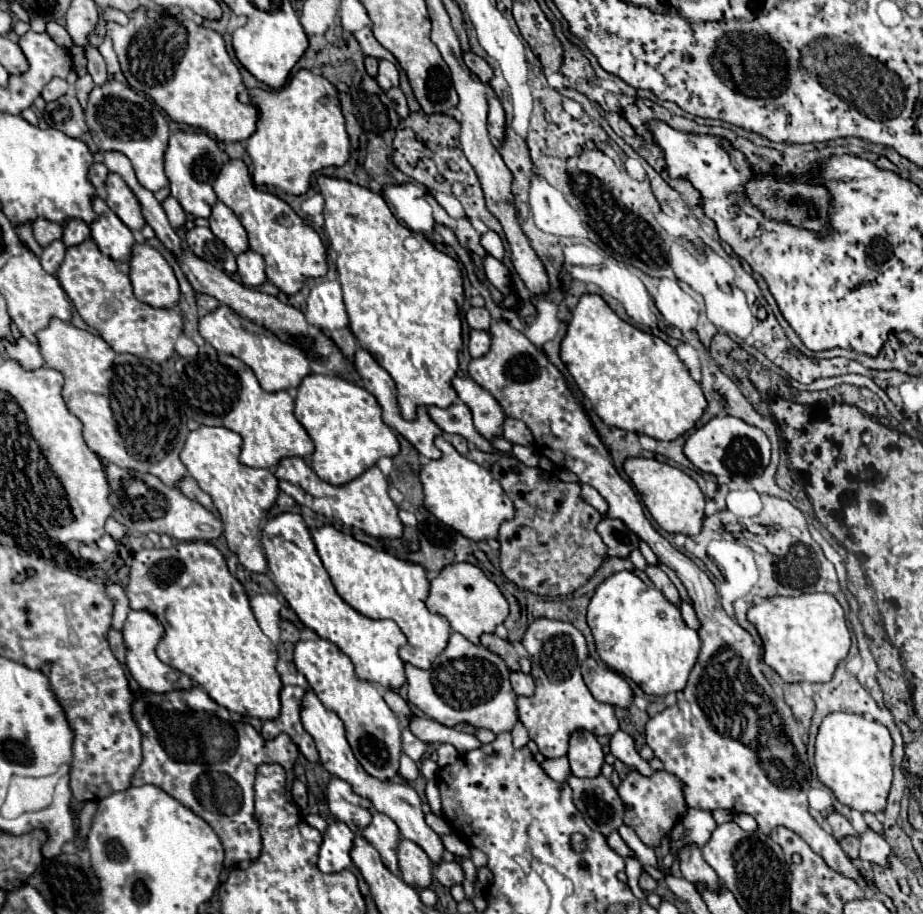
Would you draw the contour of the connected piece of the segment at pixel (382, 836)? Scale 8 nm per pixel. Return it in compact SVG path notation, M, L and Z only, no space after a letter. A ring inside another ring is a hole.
M371 811L371 813L373 813L373 821L369 827L363 829L363 837L381 853L383 865L393 875L401 875L399 863L397 863L397 845L401 841L401 833L387 815L377 811Z

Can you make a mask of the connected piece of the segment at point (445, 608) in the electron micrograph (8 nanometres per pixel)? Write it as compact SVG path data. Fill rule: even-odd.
M453 563L443 567L431 581L427 609L447 617L451 629L461 633L471 643L479 643L483 633L493 633L495 625L503 623L509 615L509 603L499 587L473 563Z

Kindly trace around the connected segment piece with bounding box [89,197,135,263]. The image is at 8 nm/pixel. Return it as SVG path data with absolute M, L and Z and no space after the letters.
M93 197L93 211L97 213L97 219L89 225L91 239L97 243L101 253L127 263L131 259L131 245L135 243L131 229L119 221L101 197Z

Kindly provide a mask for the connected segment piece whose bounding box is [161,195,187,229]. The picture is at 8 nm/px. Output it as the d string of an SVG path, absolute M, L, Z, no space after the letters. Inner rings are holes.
M169 195L161 205L163 205L163 209L165 209L165 213L167 213L169 223L173 225L173 229L177 229L177 227L181 227L185 223L187 215L185 215L185 211L181 209L181 205L179 205L179 201L175 197Z

